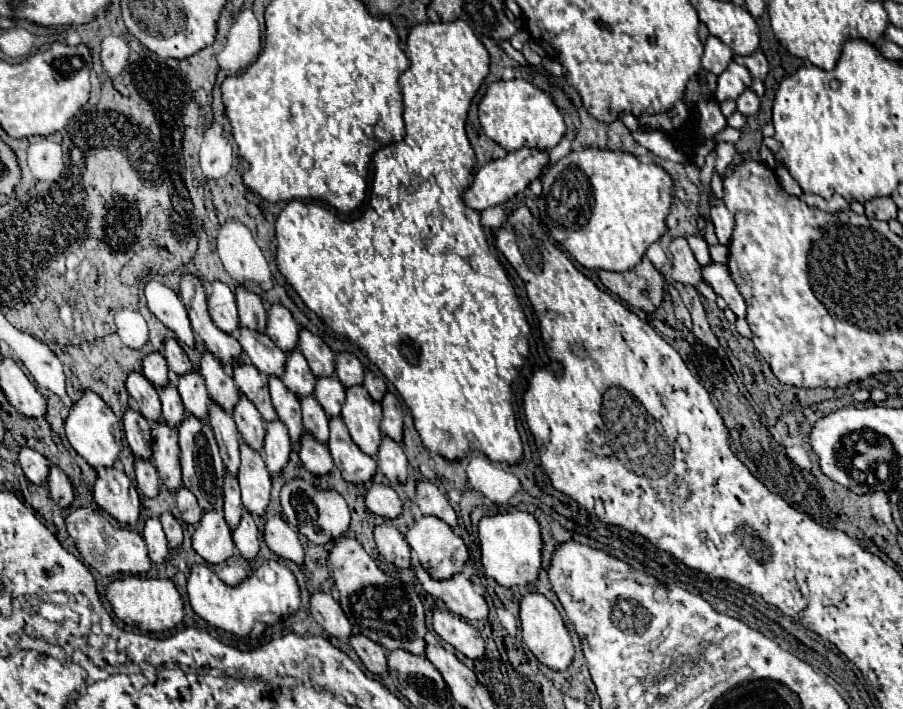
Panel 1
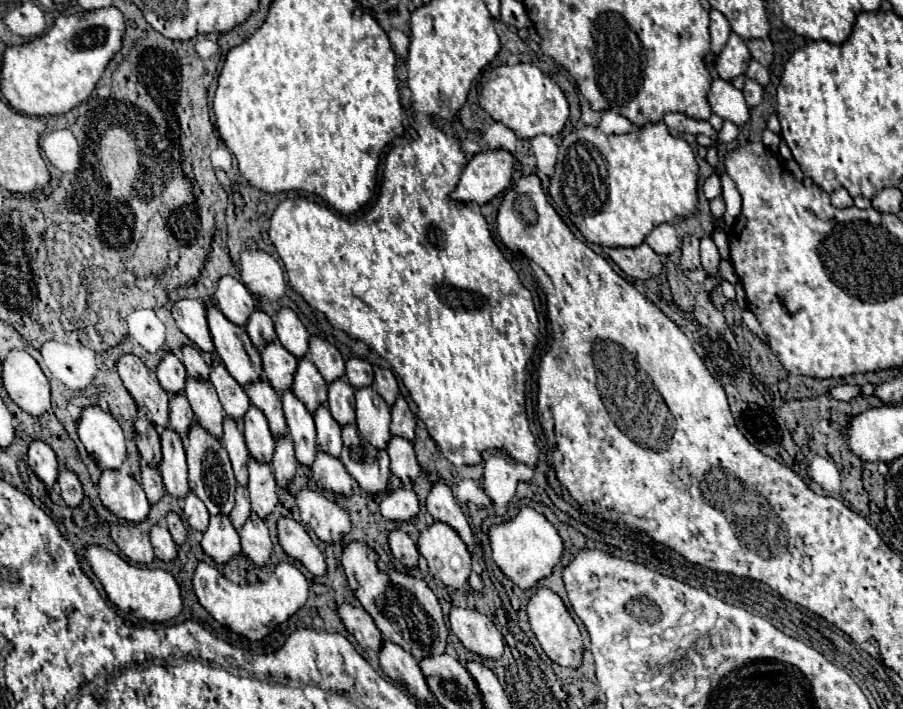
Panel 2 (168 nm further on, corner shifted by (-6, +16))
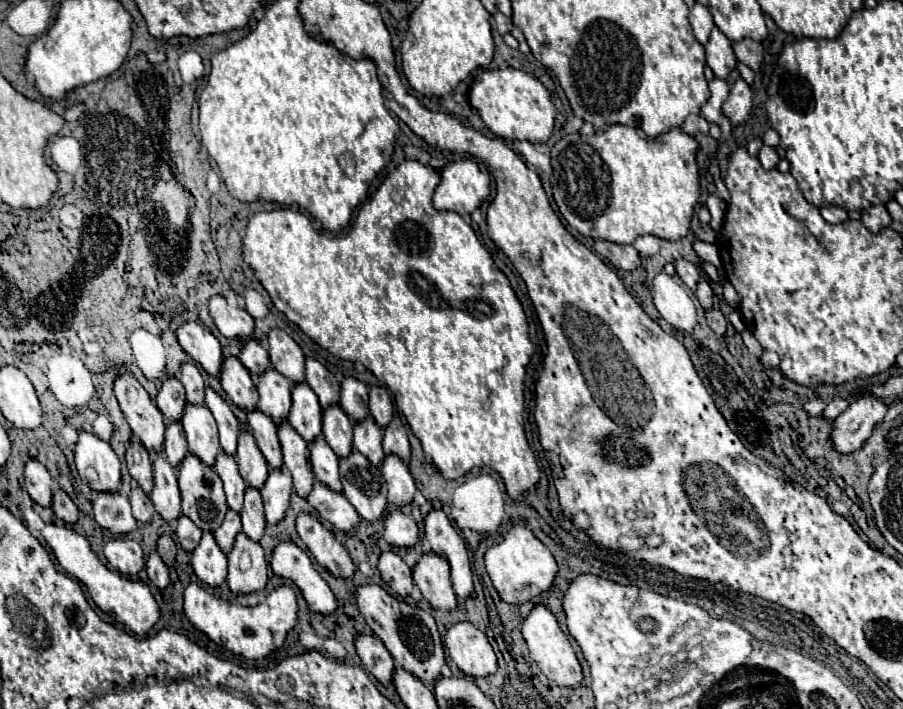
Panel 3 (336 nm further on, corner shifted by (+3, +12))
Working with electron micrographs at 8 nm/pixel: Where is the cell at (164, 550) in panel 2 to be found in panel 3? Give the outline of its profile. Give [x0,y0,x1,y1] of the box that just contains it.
[146,552,170,590]

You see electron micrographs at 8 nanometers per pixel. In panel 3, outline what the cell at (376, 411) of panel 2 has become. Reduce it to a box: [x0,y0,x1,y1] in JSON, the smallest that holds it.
[354,418,386,466]

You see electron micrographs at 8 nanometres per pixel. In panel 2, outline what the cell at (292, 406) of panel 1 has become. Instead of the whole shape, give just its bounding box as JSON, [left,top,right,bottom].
[281,390,317,466]

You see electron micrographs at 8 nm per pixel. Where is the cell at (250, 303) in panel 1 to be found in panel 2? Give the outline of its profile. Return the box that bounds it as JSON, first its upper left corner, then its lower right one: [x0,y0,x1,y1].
[245,310,275,348]

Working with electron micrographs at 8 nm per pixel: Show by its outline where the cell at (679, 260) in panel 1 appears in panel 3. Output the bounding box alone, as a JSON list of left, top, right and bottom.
[676,260,700,292]

